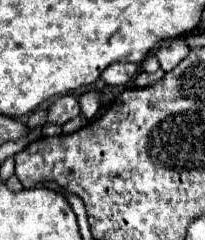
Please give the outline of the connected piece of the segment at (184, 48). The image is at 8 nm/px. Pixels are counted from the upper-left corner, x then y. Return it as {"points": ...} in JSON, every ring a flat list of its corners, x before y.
{"points":[[167,40,159,46,157,50,157,58,159,58,159,64,165,72,173,70,185,56,189,54,189,46,183,42,183,40]]}

